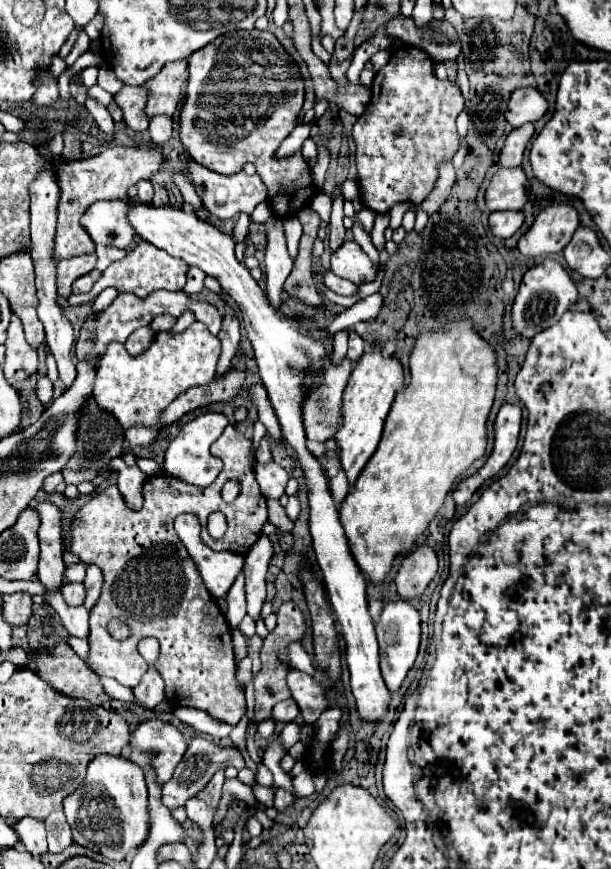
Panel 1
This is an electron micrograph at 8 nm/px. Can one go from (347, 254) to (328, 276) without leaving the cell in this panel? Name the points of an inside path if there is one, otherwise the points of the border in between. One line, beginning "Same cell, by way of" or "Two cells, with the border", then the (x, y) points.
Two cells, with the border (330, 266), (332, 267), (332, 271), (339, 278), (349, 280), (349, 282), (353, 282), (353, 284), (355, 284), (355, 286), (358, 287)

